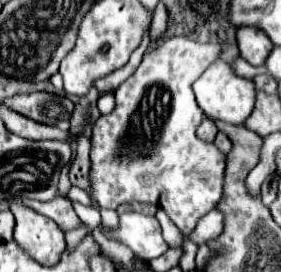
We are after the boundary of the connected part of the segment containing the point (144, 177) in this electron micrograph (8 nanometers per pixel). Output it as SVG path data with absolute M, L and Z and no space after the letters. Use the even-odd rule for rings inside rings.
M169 38L155 50L143 56L141 66L131 74L117 90L117 106L111 114L99 116L93 124L91 138L91 196L101 208L115 210L119 204L143 202L155 204L175 222L175 226L189 236L201 216L213 210L221 200L225 154L215 144L207 144L195 136L197 122L203 120L203 112L197 106L191 84L203 74L203 70L221 56L221 44L197 44L189 38Z

